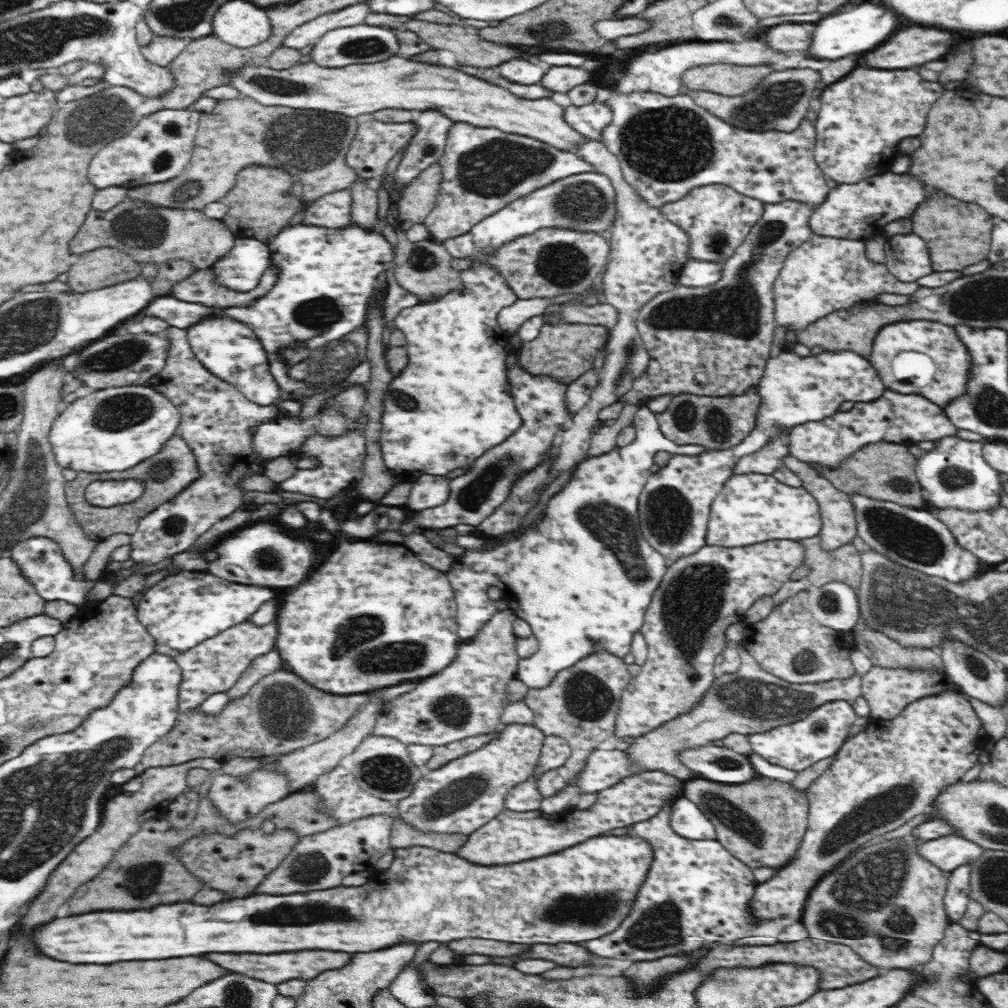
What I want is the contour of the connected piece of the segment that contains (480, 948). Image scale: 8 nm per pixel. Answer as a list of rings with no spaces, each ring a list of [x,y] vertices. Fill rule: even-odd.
[[[483,938],[456,939],[447,944],[454,952],[461,954],[484,954],[484,956],[508,958],[520,955],[527,946],[521,946],[510,942],[500,942]]]

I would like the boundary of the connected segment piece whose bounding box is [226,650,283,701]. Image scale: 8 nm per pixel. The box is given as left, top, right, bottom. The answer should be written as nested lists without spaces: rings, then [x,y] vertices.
[[[276,650],[256,657],[244,671],[242,678],[226,693],[228,700],[232,701],[233,699],[240,698],[252,687],[256,686],[261,679],[282,668],[280,653]]]

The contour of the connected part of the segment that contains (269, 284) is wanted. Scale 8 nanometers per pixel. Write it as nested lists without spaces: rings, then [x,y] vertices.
[[[270,263],[268,270],[259,280],[258,286],[248,292],[228,290],[214,282],[212,269],[198,269],[182,282],[176,282],[170,290],[170,296],[184,302],[200,302],[215,309],[224,307],[247,307],[256,299],[262,298],[272,290],[279,278],[278,267]]]

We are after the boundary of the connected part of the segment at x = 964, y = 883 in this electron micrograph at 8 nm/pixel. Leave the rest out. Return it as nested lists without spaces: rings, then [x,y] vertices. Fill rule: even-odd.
[[[962,865],[951,871],[943,902],[949,923],[960,922],[971,901],[971,865]]]

